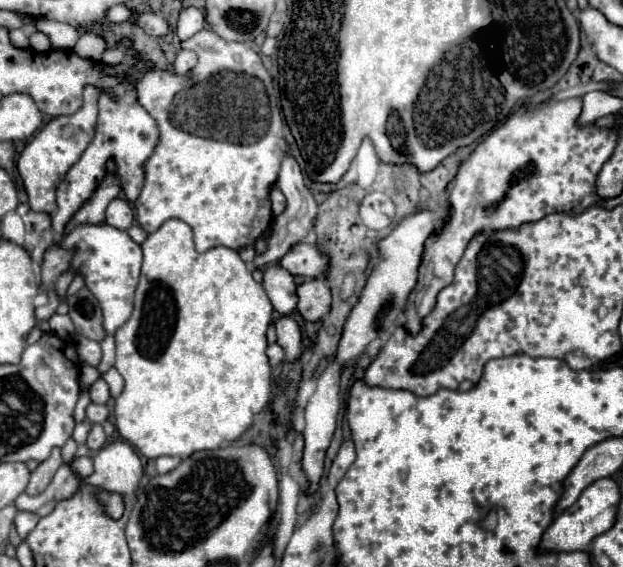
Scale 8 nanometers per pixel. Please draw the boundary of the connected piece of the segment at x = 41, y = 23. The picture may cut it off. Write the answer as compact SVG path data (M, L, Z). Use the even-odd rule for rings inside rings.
M39 19L35 23L35 29L43 31L45 35L49 35L53 49L73 49L77 39L79 39L79 29L71 27L69 23Z

